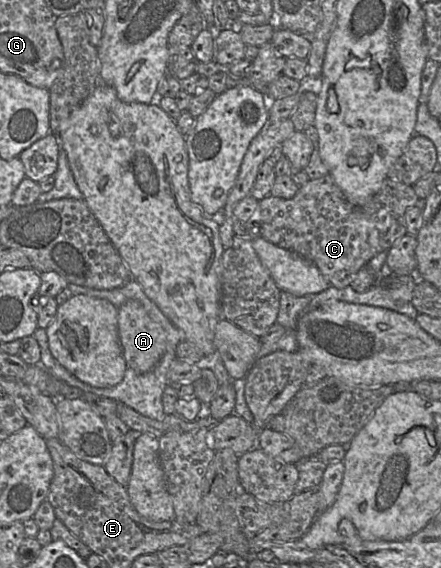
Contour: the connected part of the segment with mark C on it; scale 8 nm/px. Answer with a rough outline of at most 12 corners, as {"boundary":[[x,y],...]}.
{"boundary":[[332,176],[259,201],[262,238],[332,287],[407,234],[412,186],[356,207]]}

